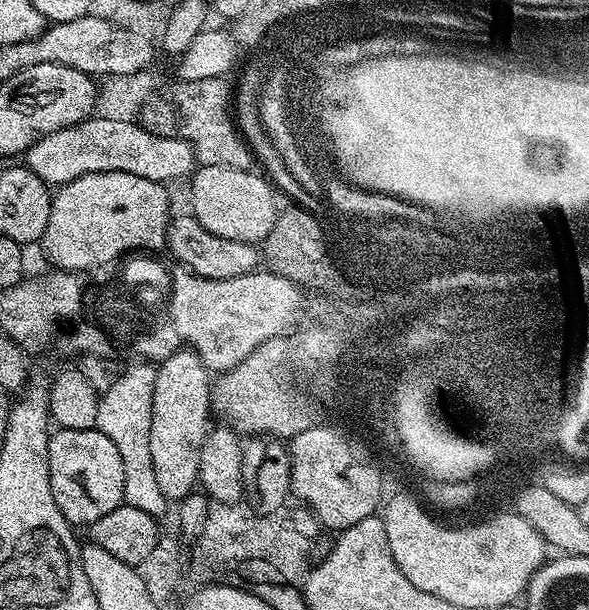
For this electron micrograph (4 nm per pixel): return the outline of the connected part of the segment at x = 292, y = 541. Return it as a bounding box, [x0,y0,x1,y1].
[190,503,312,588]

